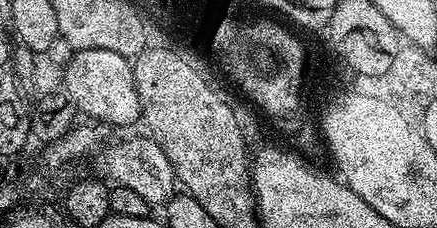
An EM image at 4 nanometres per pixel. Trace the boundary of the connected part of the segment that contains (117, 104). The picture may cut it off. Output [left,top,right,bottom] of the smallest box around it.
[63,50,141,124]

